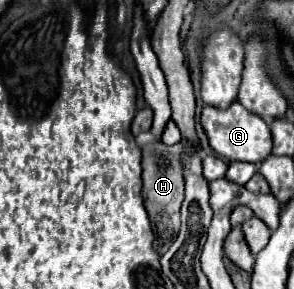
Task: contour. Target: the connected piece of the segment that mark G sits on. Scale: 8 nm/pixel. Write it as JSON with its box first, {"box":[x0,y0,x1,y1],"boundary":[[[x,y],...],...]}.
{"box":[201,102,271,166],"boundary":[[[233,102],[227,110],[215,110],[211,106],[205,106],[201,112],[201,126],[209,138],[211,148],[227,160],[251,162],[261,166],[261,162],[271,154],[269,126],[257,114],[251,114],[249,110],[245,110],[239,102]]]}

